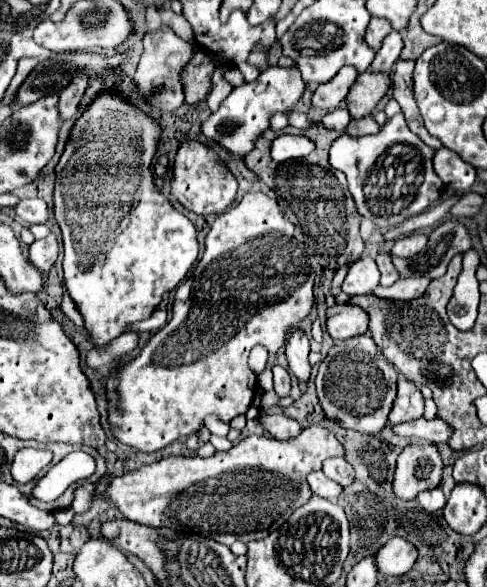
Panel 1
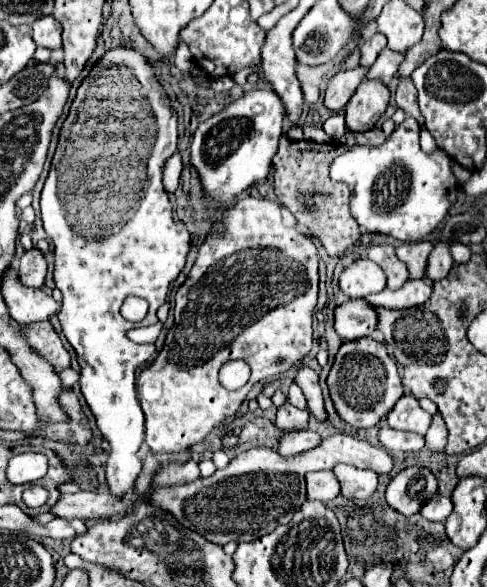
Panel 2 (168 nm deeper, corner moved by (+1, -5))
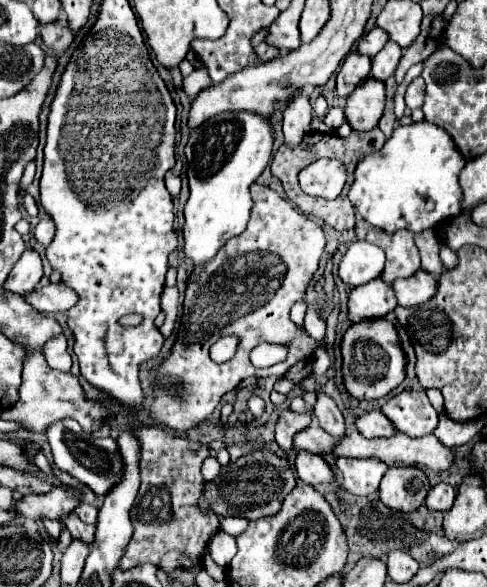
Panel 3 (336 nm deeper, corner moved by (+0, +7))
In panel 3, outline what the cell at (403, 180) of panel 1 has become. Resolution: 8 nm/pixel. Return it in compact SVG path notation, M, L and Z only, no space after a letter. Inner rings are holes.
M414 122L394 128L392 136L376 152L364 154L354 170L348 198L360 216L386 232L422 232L462 212L462 192L458 174L466 160L444 128Z

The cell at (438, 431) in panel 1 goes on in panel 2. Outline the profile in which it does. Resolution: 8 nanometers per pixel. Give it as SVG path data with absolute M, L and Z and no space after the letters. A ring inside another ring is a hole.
M381 426L377 440L387 450L401 450L401 452L417 452L425 446L423 436L411 436L411 432L395 432L389 426Z

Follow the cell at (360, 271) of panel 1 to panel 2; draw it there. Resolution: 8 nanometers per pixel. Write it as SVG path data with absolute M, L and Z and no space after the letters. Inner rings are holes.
M359 258L341 272L339 286L349 298L365 298L385 288L385 274L379 264L369 258Z

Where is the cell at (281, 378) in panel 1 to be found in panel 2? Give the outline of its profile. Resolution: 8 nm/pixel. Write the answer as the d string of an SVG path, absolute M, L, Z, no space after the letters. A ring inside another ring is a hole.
M289 402L285 406L281 406L277 410L277 420L275 426L279 432L287 434L287 432L297 432L297 430L305 430L307 428L307 420L309 420L309 412L303 412L299 408L293 408Z

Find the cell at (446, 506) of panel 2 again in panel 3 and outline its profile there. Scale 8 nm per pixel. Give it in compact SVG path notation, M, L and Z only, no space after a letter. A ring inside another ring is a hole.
M442 482L442 484L436 484L436 486L428 492L428 496L426 496L426 506L428 506L430 510L446 512L446 510L452 508L454 496L456 496L456 492L454 492L454 488L452 488L450 484L444 484L444 482Z

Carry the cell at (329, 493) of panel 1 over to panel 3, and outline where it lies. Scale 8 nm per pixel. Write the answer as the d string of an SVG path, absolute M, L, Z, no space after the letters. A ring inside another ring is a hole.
M298 452L296 472L298 472L300 480L310 484L310 486L336 480L332 466L322 456L316 456L316 454L310 454L310 452Z

